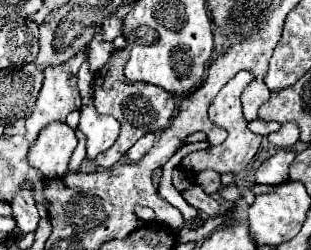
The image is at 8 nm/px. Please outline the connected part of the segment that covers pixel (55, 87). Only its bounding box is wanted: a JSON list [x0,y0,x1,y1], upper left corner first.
[25,50,85,144]

